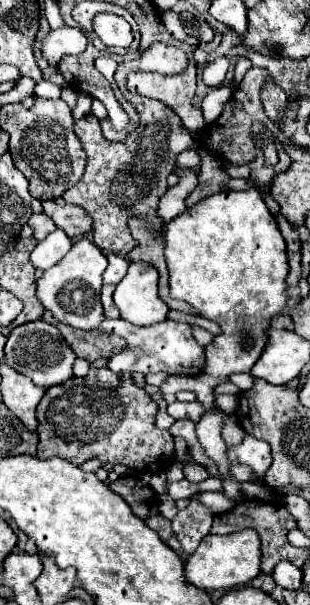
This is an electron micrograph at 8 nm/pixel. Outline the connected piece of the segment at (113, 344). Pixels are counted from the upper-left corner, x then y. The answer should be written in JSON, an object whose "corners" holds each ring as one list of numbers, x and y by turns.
{"corners":[[45,312,43,314,43,320,57,326,59,332,63,334,63,338,69,342,69,346,73,346,73,352,77,354,77,358,83,358,87,362,95,362,99,356,105,356,105,358,111,358,111,354,115,350,123,350,125,348,125,342,121,338,111,338,99,330,89,330,89,332,83,332,83,330,77,330,77,328,71,328,67,324,61,324,53,318,53,314]]}

